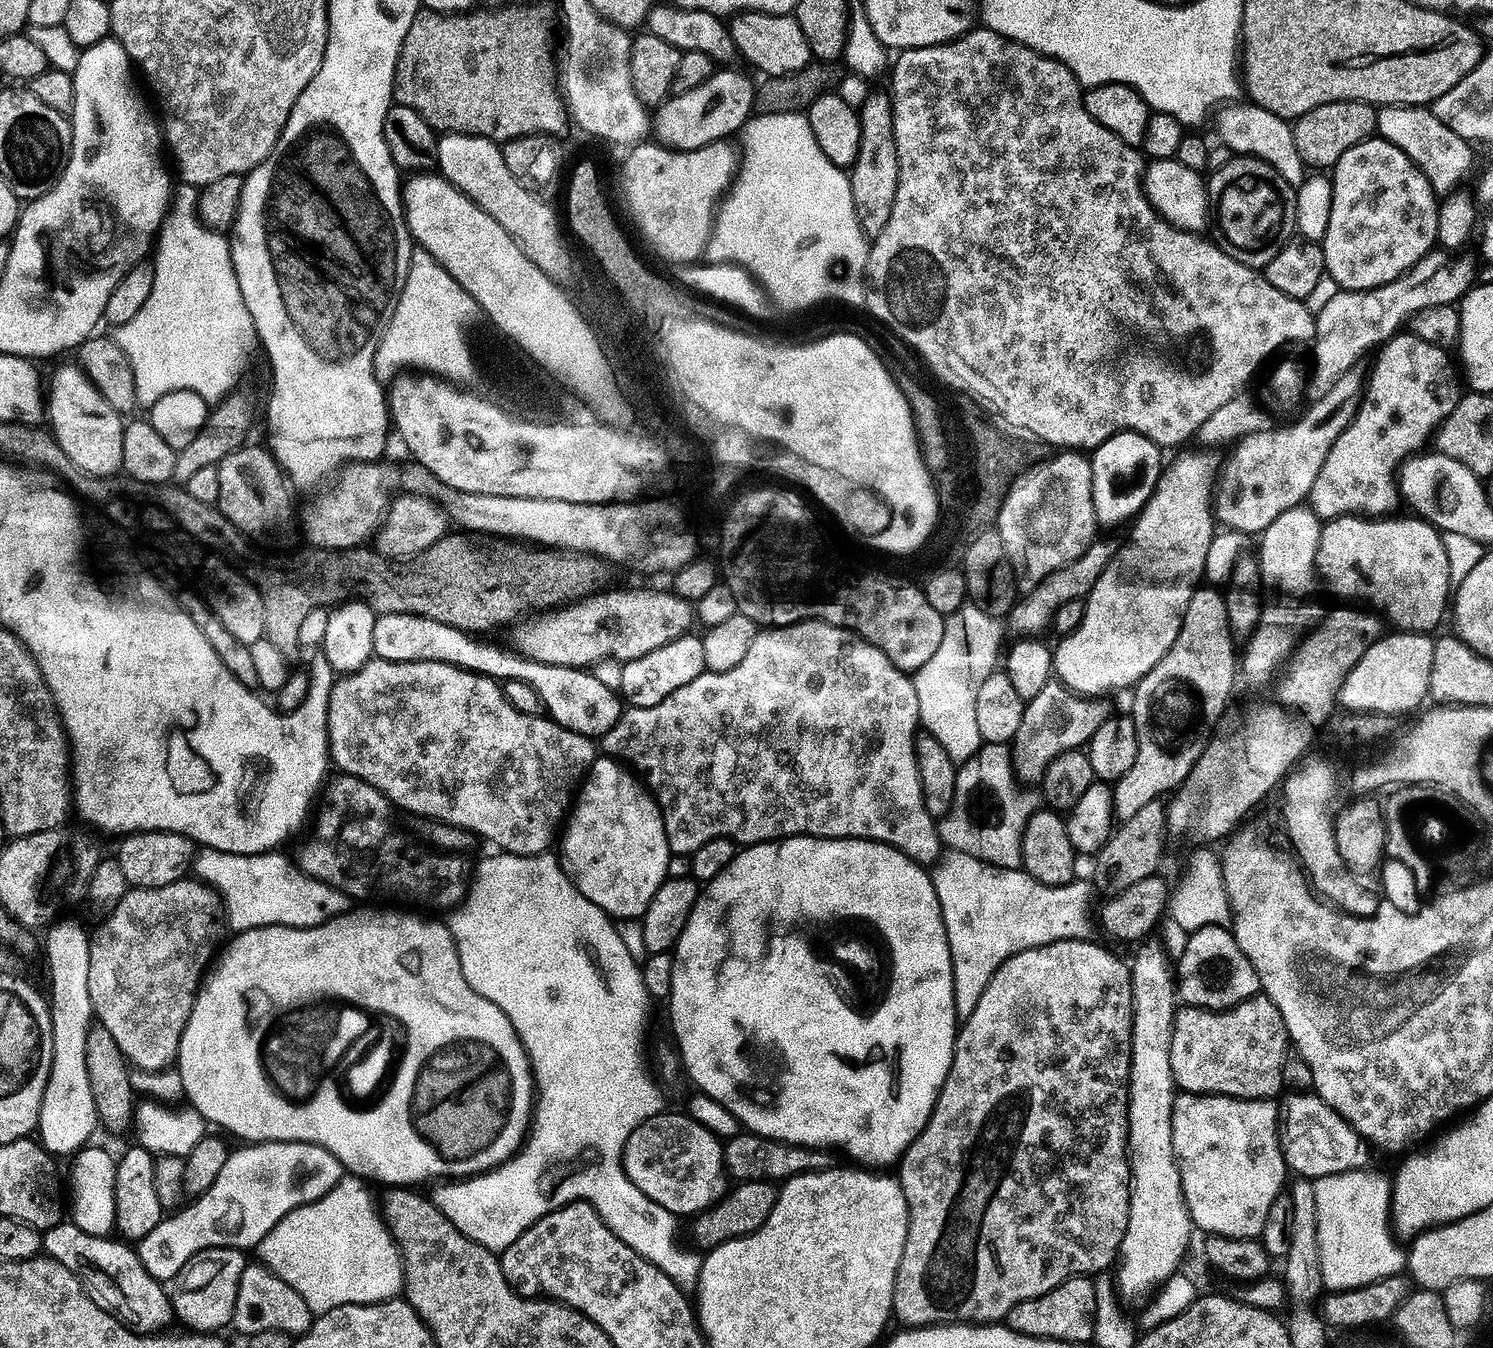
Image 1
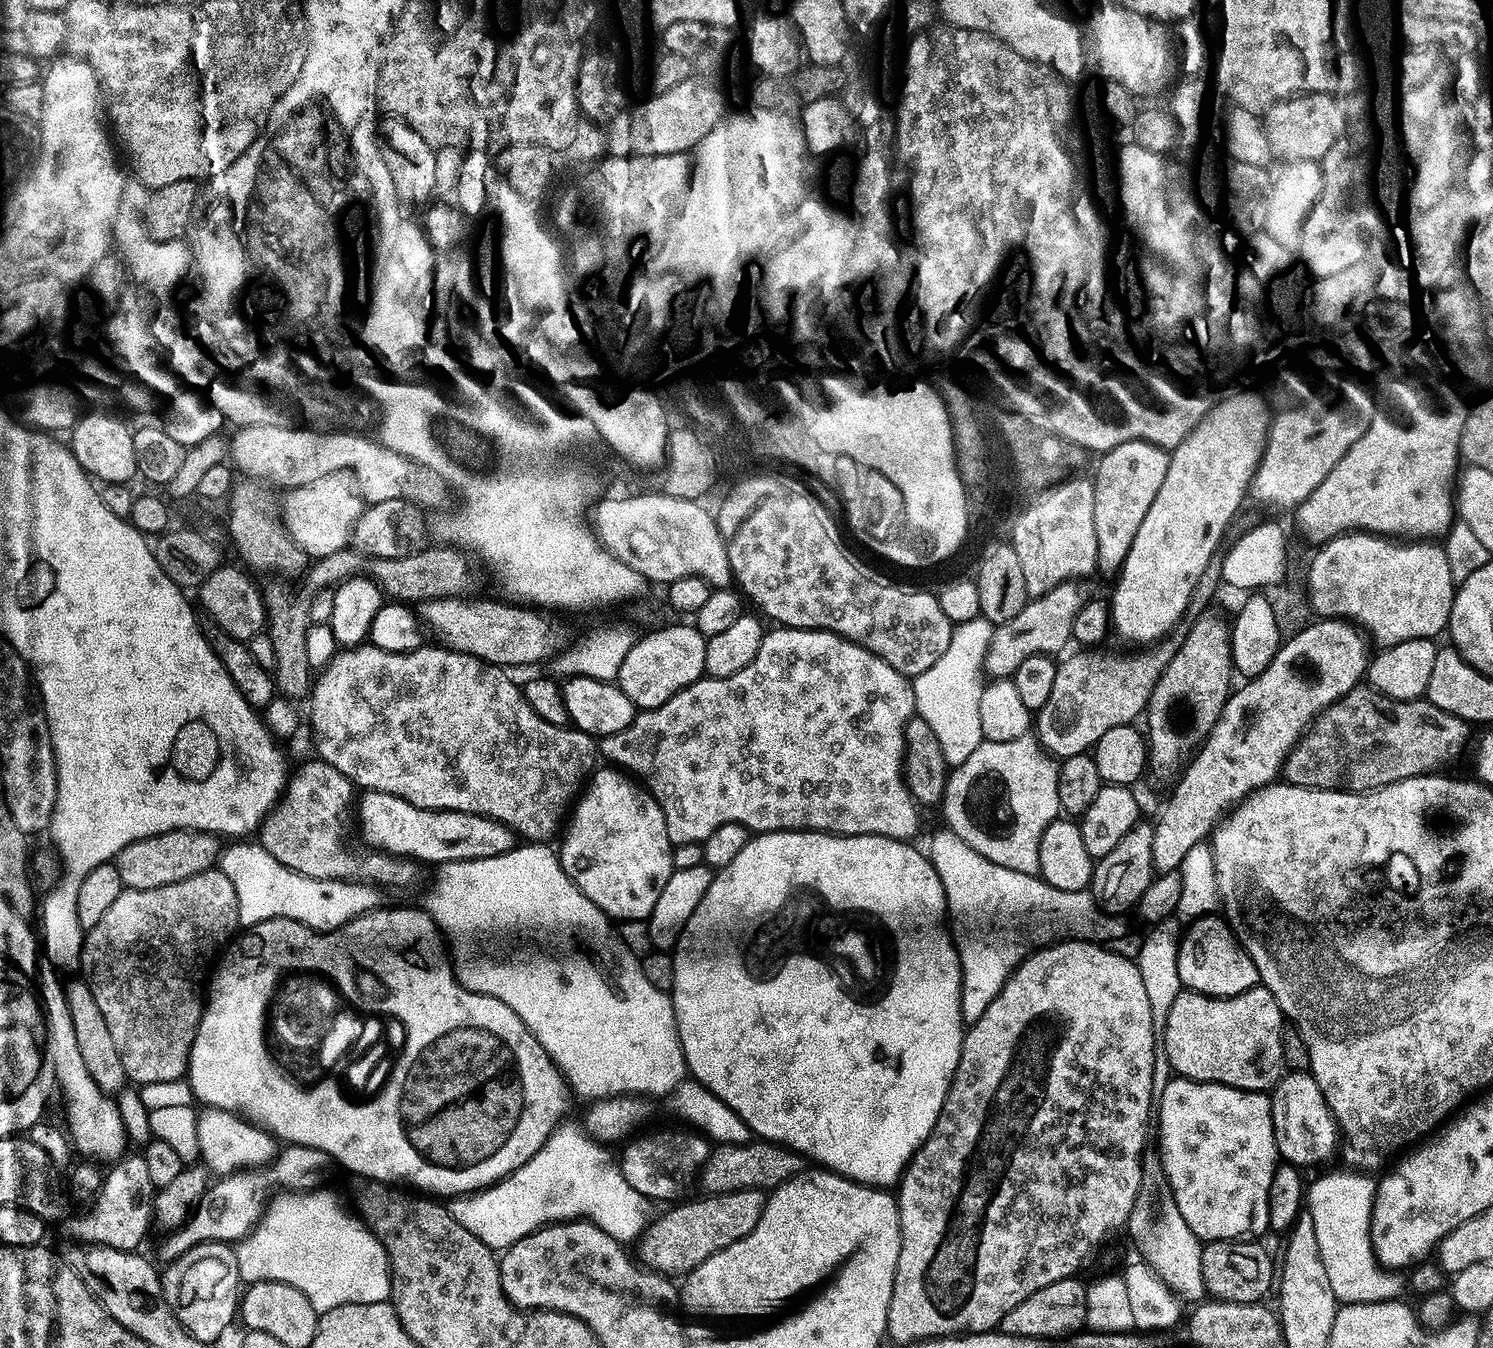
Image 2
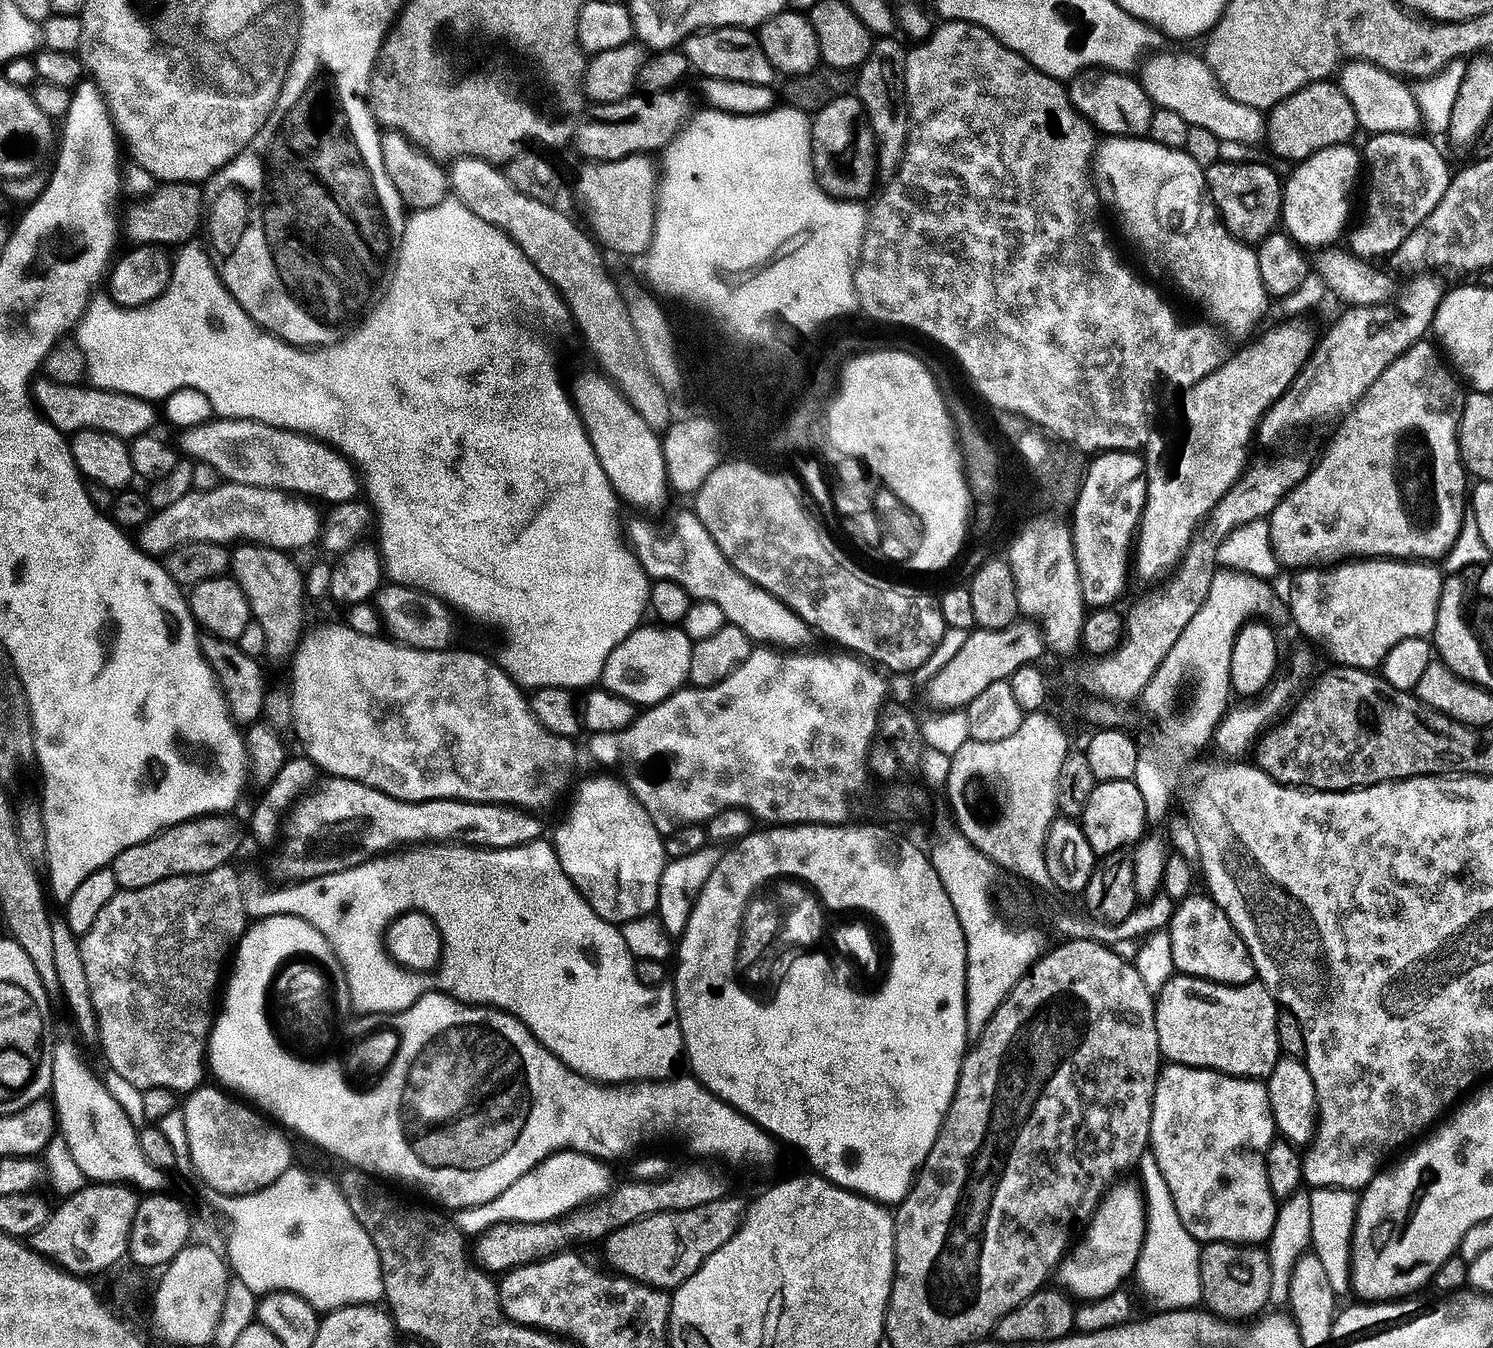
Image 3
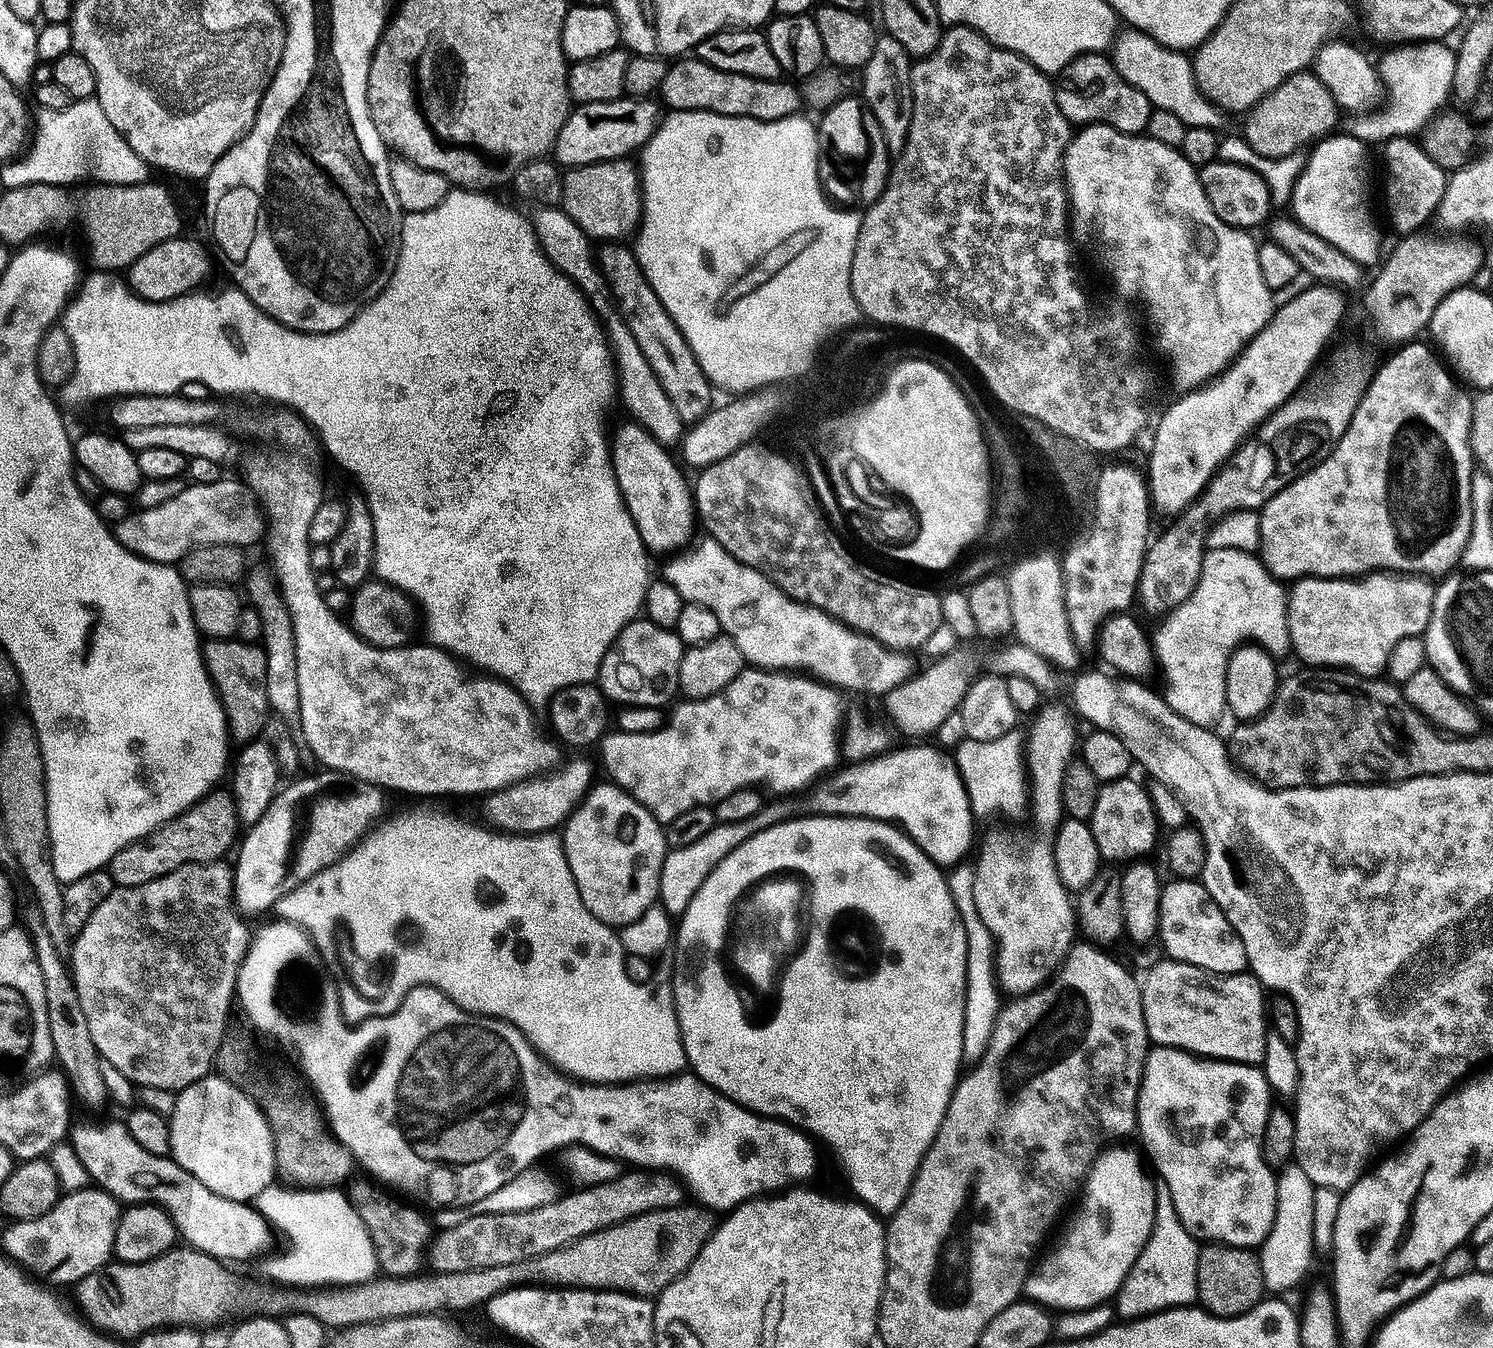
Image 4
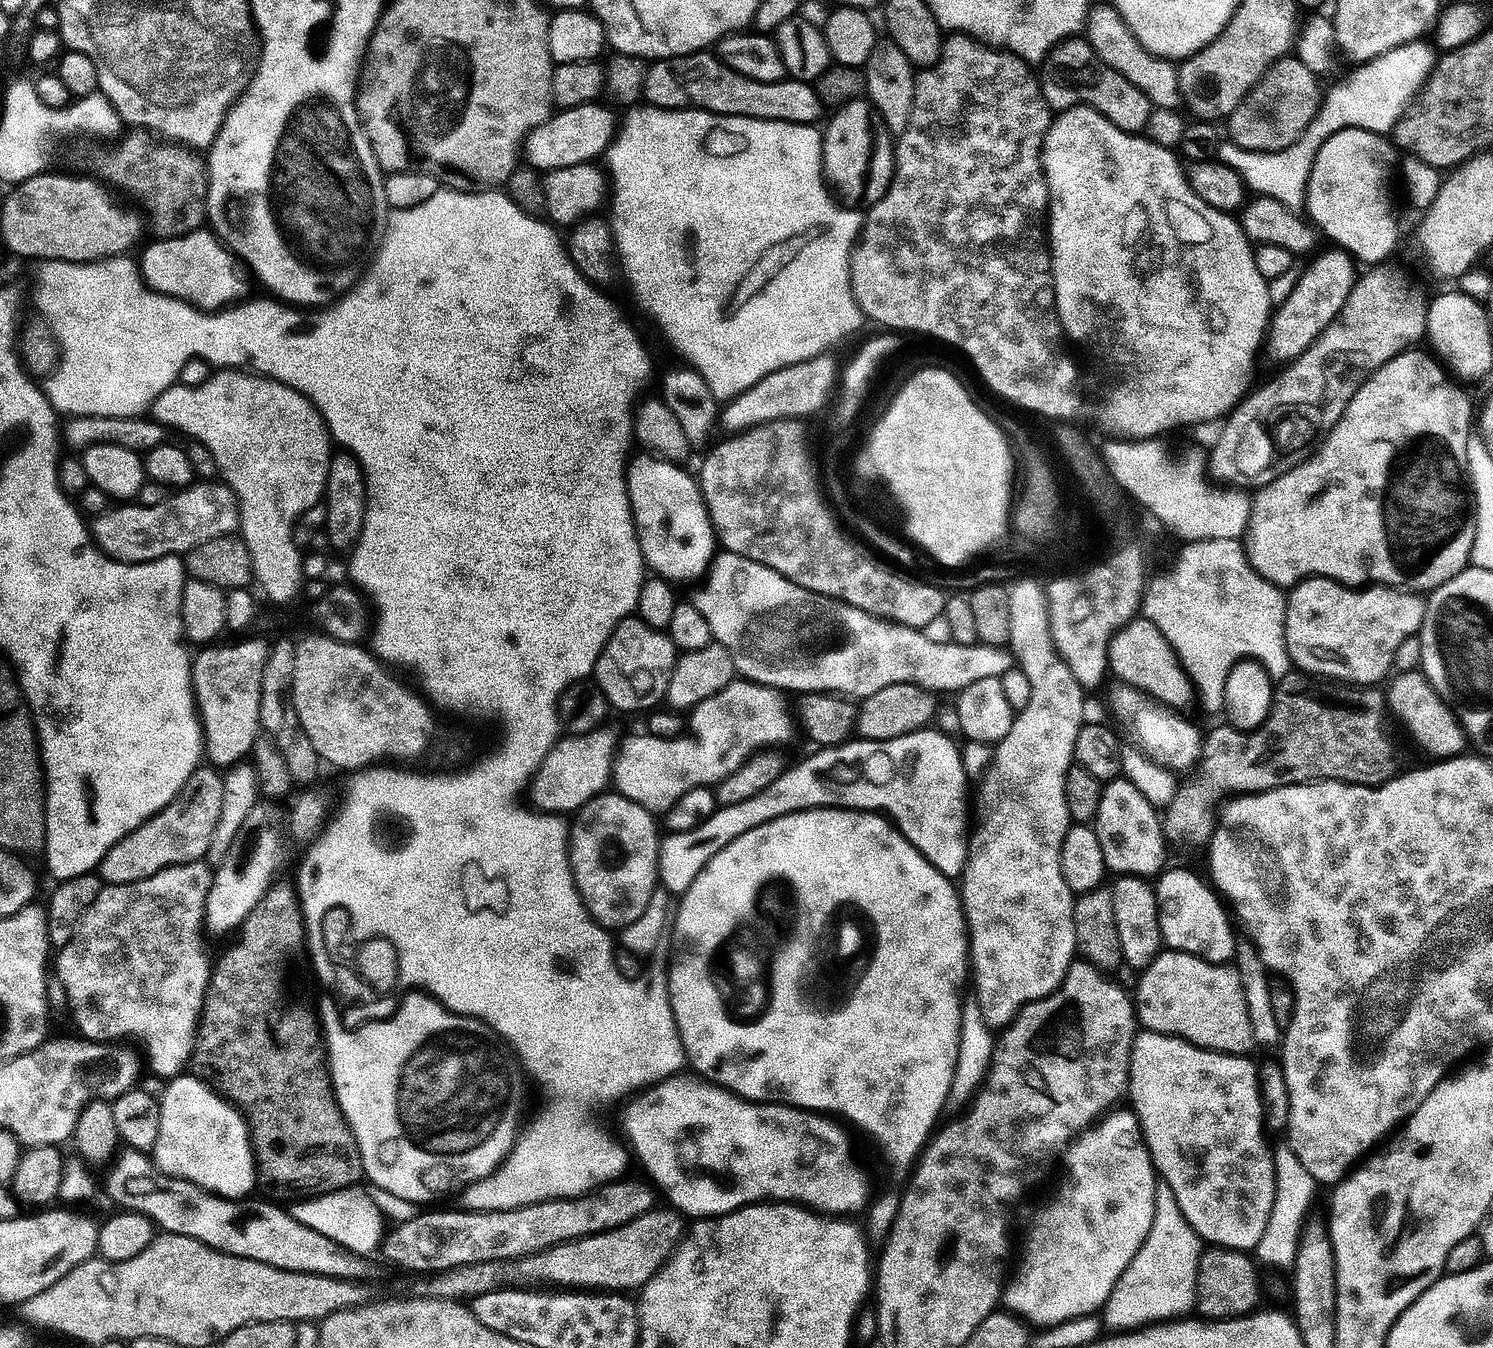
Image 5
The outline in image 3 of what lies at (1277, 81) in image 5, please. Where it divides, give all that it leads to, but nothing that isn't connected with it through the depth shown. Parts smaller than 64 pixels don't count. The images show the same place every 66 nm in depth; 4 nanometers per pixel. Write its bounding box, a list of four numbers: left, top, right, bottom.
[1266,82,1360,162]

